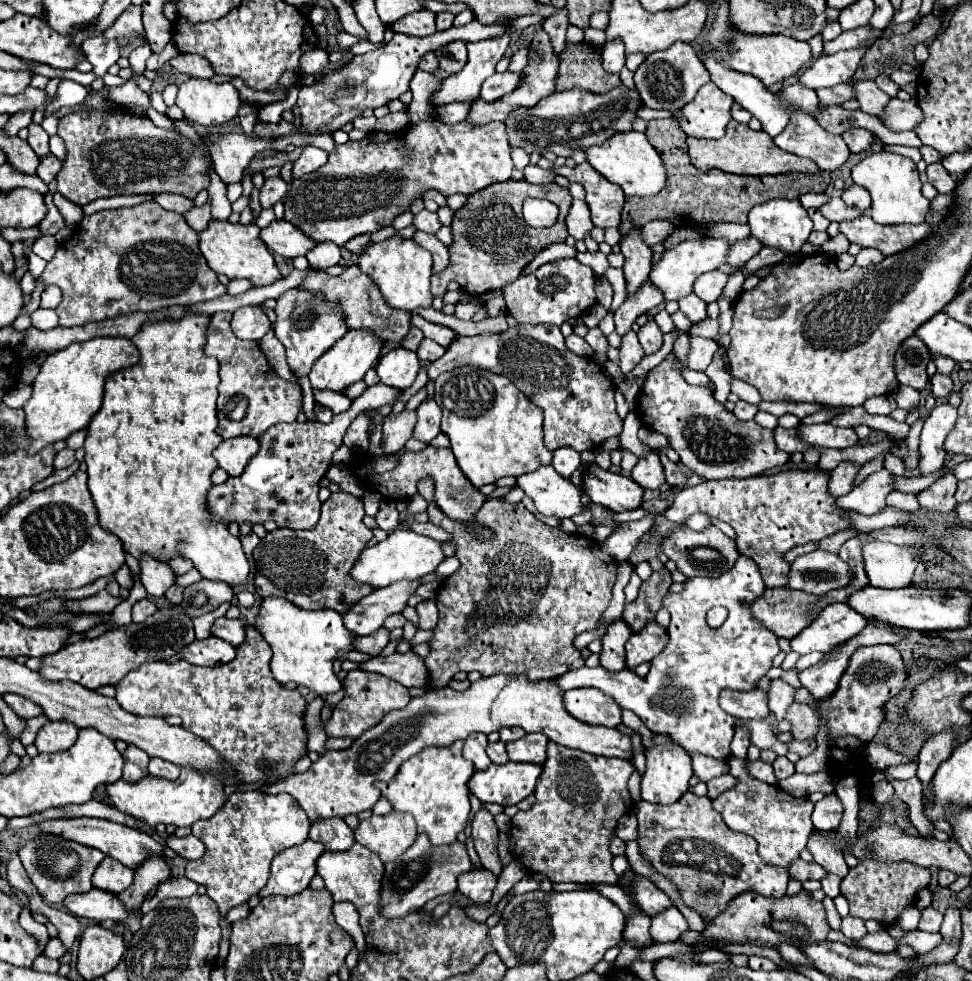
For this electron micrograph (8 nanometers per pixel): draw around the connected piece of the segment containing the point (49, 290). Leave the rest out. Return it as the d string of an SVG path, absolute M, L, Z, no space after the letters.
M47 286L41 294L41 308L57 308L61 302L61 290L57 286Z

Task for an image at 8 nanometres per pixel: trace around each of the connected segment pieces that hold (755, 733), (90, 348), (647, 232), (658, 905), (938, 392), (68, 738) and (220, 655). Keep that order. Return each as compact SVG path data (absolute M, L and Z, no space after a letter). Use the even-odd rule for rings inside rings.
M769 716L769 718L765 718L765 720L737 720L737 722L739 722L739 724L749 724L751 736L753 736L753 744L755 744L757 748L761 748L761 750L773 748L777 754L787 754L789 748L787 748L783 742L779 742L779 740L773 736L773 732L771 732L773 720L775 720L775 718Z
M97 336L89 342L71 344L65 350L49 354L33 382L33 396L25 402L27 432L31 438L31 450L39 452L47 444L69 438L73 432L85 428L91 416L101 408L103 386L111 372L135 366L139 362L139 350L129 338Z
M653 220L649 224L643 226L643 240L653 246L657 242L663 242L667 236L671 236L675 232L675 224L669 220Z
M637 876L637 884L633 884L633 896L641 910L649 916L655 916L659 912L665 912L671 906L671 900L665 892L655 888L647 878Z
M939 372L931 376L929 384L931 384L931 392L933 392L933 396L939 396L939 398L947 398L947 396L951 394L951 388L953 388L951 378L945 376L945 374L939 374Z
M49 722L45 724L35 738L35 746L39 752L61 752L75 744L77 740L77 726L63 722Z
M207 638L207 640L195 640L187 648L181 650L183 660L195 664L195 666L221 666L235 658L235 646L221 638Z

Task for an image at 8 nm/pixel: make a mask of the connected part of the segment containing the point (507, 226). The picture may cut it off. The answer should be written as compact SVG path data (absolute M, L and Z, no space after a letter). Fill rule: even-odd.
M507 180L501 184L491 184L489 188L475 192L473 196L469 196L467 206L463 206L461 210L455 212L453 218L453 244L449 246L449 254L451 254L451 262L445 268L445 272L441 272L441 276L431 276L431 292L433 296L437 296L437 292L441 292L441 296L447 290L449 282L459 282L461 288L465 292L469 292L471 296L477 294L487 294L491 290L503 288L509 280L517 280L517 276L521 274L521 270L535 258L535 254L543 248L547 248L549 244L555 242L565 242L567 240L567 226L565 226L565 216L571 208L571 194L567 188L553 184L543 184L543 186L535 186L529 182L515 182L515 180ZM525 198L545 198L551 200L557 208L559 208L559 218L557 224L551 228L533 228L523 220L521 208ZM525 234L529 236L529 246L523 250L523 244L519 242L519 238L525 240Z

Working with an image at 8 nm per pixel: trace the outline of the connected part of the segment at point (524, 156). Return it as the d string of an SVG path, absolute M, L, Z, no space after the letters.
M511 148L511 158L517 170L523 170L529 164L529 154L523 148Z

